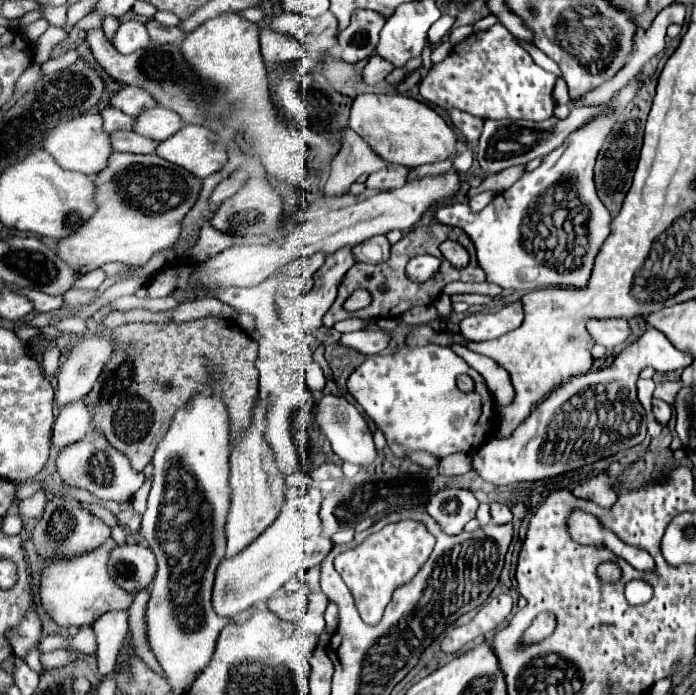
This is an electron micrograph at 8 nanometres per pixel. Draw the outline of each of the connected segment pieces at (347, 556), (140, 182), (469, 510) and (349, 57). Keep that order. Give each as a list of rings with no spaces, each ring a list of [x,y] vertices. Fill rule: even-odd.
[[[401,520],[385,526],[377,534],[371,534],[363,544],[355,546],[353,550],[345,550],[335,558],[335,570],[341,574],[341,578],[353,592],[357,610],[365,624],[375,624],[381,620],[385,606],[391,602],[393,590],[409,582],[413,574],[417,574],[417,570],[429,558],[433,546],[435,538],[423,522]]]
[[[113,152],[109,158],[109,166],[97,174],[97,212],[69,238],[57,242],[57,256],[65,260],[73,270],[85,274],[95,270],[107,262],[123,262],[125,266],[141,266],[145,264],[157,250],[165,250],[173,246],[181,234],[181,222],[185,214],[195,206],[201,190],[201,180],[197,180],[189,170],[143,170],[153,166],[169,166],[171,164],[157,154],[121,154]]]
[[[441,488],[427,502],[427,512],[441,524],[443,532],[459,534],[463,526],[475,518],[477,498],[467,488]]]
[[[355,10],[351,16],[349,28],[339,34],[339,46],[343,50],[343,60],[361,62],[375,54],[381,26],[385,24],[385,16],[375,10]]]

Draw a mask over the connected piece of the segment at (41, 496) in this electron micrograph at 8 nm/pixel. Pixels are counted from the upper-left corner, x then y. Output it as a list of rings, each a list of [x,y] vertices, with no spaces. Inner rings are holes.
[[[39,490],[35,492],[33,496],[21,500],[19,504],[19,514],[23,518],[41,518],[43,510],[45,510],[45,504],[47,504],[47,498],[45,498],[45,492]]]

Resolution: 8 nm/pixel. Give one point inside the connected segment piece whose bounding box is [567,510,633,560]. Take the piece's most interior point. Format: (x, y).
(585, 528)

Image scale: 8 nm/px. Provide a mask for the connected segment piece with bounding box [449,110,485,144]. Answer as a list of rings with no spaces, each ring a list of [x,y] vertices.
[[[451,110],[449,116],[453,120],[453,126],[459,130],[461,136],[465,136],[467,142],[471,142],[471,144],[477,144],[479,142],[479,136],[481,136],[481,130],[483,130],[483,122],[485,120],[481,120],[477,116],[463,114],[461,110]]]

